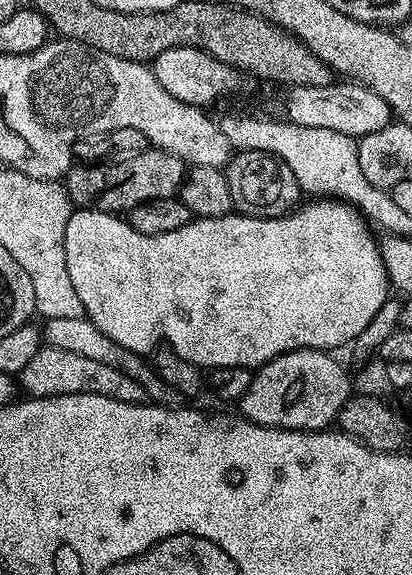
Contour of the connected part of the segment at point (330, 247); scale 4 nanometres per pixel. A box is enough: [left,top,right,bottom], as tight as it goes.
[65,200,389,368]

